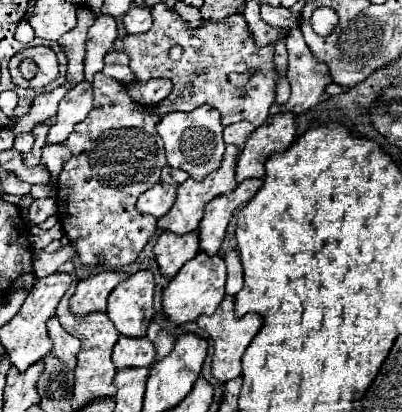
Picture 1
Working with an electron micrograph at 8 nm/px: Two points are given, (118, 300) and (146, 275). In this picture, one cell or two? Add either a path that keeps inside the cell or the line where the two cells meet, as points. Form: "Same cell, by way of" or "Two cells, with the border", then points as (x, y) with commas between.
Same cell, by way of (120, 300)

